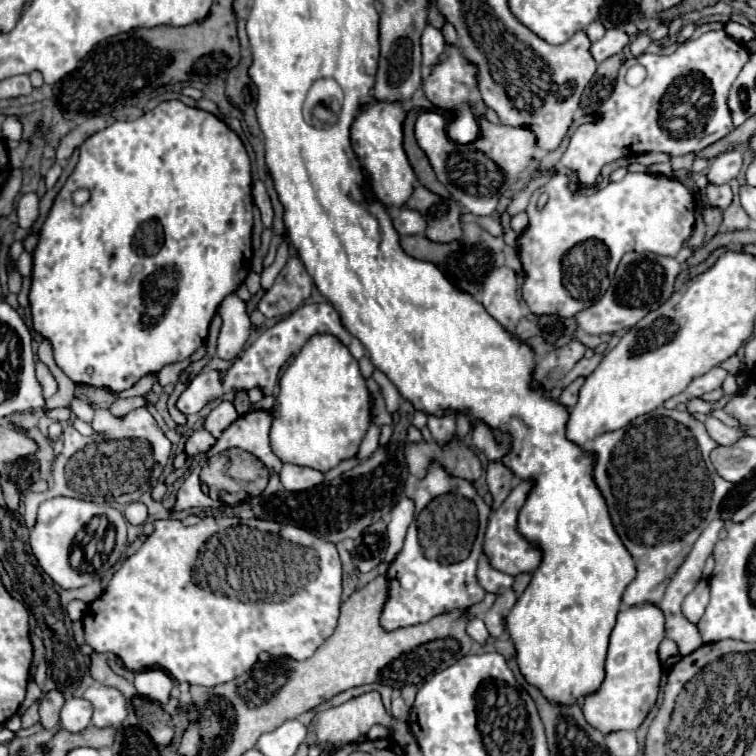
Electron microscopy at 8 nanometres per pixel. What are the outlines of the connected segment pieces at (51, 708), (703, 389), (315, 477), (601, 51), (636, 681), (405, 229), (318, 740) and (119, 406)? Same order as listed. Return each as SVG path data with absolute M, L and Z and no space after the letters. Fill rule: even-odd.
M59 689L49 691L41 701L39 701L39 715L41 715L41 723L45 729L51 729L59 723L59 713L61 707L65 705L65 695Z
M713 367L709 373L705 373L705 375L701 375L701 377L697 377L681 395L675 395L673 399L669 399L665 405L669 407L669 409L673 409L677 403L681 403L681 401L689 401L689 399L695 399L695 397L701 397L703 393L707 393L707 391L713 391L713 389L719 389L721 385L723 385L723 381L725 381L725 377L727 377L727 371L725 369L721 369L721 367Z
M283 465L279 479L285 491L305 491L319 485L323 481L323 473L299 465Z
M614 27L607 30L605 37L591 45L591 55L597 63L621 53L631 43L629 35L621 27Z
M655 605L629 607L617 617L617 625L611 633L605 681L601 687L585 697L583 713L591 727L603 735L615 731L637 731L645 721L649 711L655 707L661 681L661 663L657 657L657 647L665 637L665 617Z
M403 209L397 219L393 219L393 225L397 229L399 235L417 235L417 233L425 233L425 219L411 209Z
M377 691L365 693L361 697L355 697L339 707L327 709L323 713L319 713L315 717L315 739L311 741L311 745L321 745L321 743L355 743L359 737L365 737L367 731L373 725L385 725L385 727L395 727L397 719L393 719L391 715L387 715L383 703L381 703L381 695Z
M129 397L129 399L117 399L113 405L111 405L111 413L113 415L127 415L129 411L141 407L141 405L147 405L147 401L143 397Z

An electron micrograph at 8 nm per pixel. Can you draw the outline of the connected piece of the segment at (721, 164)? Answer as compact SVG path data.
M727 151L715 157L715 161L711 161L707 169L707 181L711 185L727 185L731 179L737 177L741 163L743 163L743 155L739 151Z

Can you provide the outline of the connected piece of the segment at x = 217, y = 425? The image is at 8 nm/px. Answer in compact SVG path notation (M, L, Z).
M221 401L221 403L205 417L203 429L209 431L213 437L219 437L219 435L223 433L223 429L227 429L237 417L239 417L239 415L237 415L233 403Z

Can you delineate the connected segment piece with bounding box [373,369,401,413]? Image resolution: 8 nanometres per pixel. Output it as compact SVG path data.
M373 371L373 379L377 381L377 385L381 387L381 393L383 393L383 397L385 397L385 405L387 405L387 411L389 413L393 413L393 411L397 411L399 409L399 401L401 401L401 395L397 393L397 389L395 389L395 385L381 373L381 371Z

